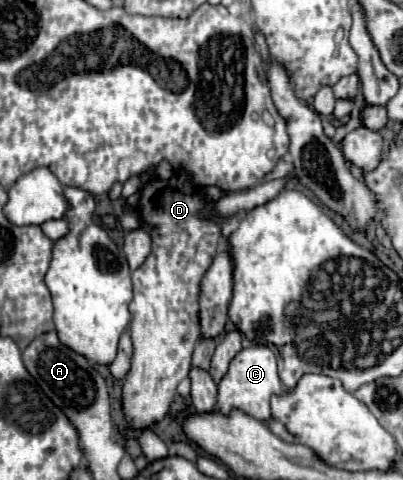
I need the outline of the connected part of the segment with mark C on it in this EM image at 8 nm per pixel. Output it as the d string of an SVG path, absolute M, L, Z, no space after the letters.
M256 344L242 348L238 356L230 362L228 372L222 376L218 384L218 410L222 414L228 414L230 410L242 410L260 422L270 420L270 396L282 392L282 382L278 378L278 368L276 368L276 356L268 346Z

